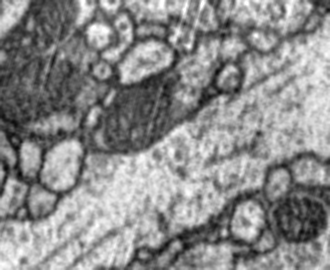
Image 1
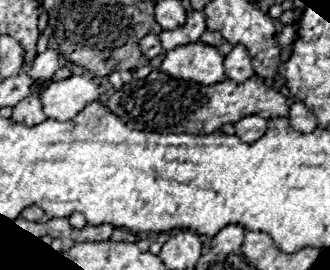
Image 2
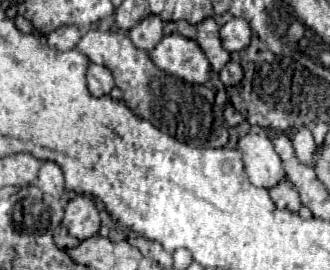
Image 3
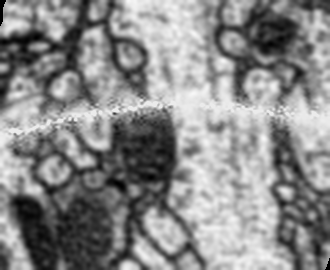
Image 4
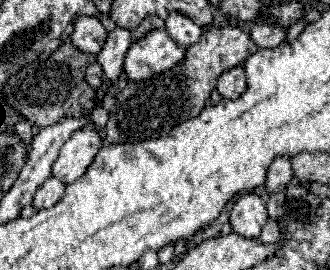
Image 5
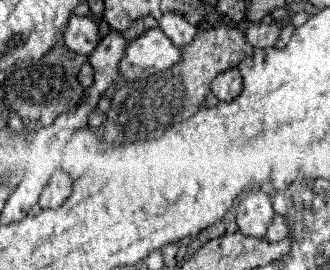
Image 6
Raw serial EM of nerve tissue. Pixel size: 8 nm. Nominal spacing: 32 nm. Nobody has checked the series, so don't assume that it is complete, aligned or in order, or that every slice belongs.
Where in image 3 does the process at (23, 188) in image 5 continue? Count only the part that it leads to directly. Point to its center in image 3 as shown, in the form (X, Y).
(312, 193)

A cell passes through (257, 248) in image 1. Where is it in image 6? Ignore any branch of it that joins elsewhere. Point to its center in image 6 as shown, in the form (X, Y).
(278, 231)

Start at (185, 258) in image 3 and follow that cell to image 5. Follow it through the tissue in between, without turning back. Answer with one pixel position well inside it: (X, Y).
(149, 262)

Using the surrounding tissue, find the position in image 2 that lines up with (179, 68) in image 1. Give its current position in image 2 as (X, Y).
(216, 90)

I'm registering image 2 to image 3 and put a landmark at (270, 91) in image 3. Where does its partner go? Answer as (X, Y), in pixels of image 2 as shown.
(106, 36)

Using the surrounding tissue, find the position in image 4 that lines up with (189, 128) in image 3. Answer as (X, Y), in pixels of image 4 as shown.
(158, 155)

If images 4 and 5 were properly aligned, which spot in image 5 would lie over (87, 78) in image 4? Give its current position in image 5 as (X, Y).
(197, 50)

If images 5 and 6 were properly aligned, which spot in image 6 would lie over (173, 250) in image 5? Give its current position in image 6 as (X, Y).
(179, 249)

